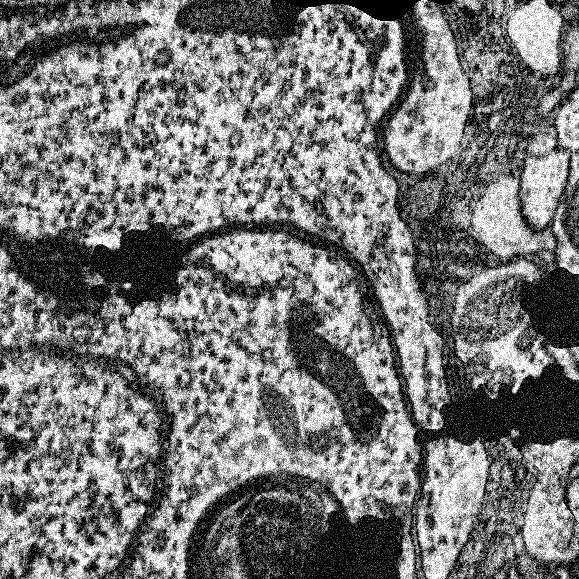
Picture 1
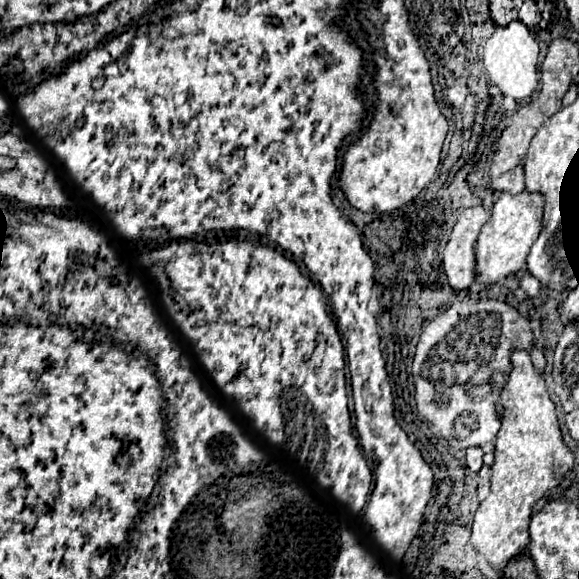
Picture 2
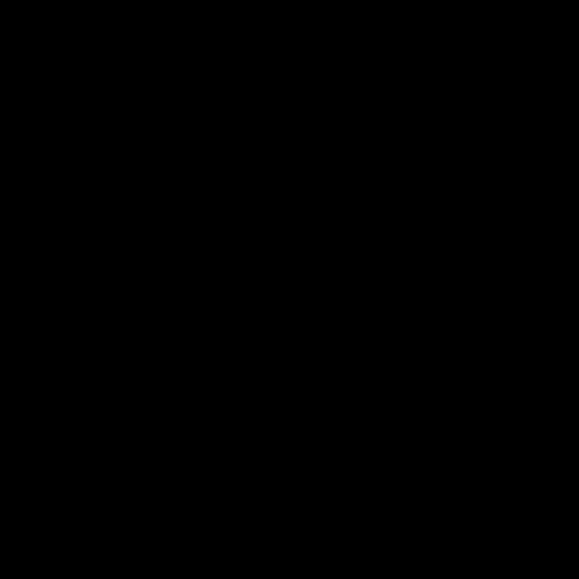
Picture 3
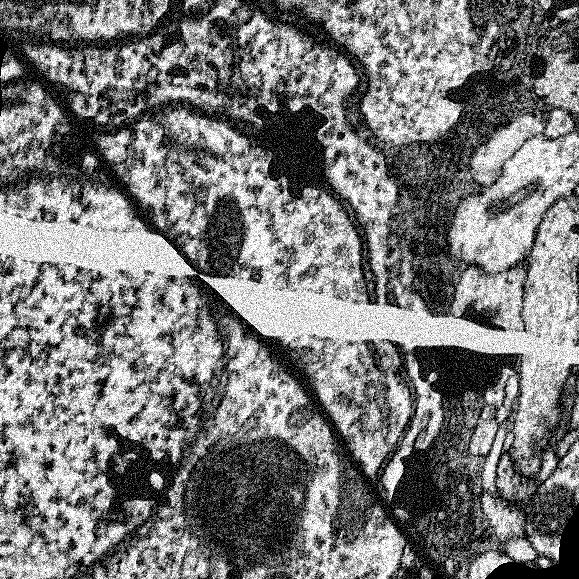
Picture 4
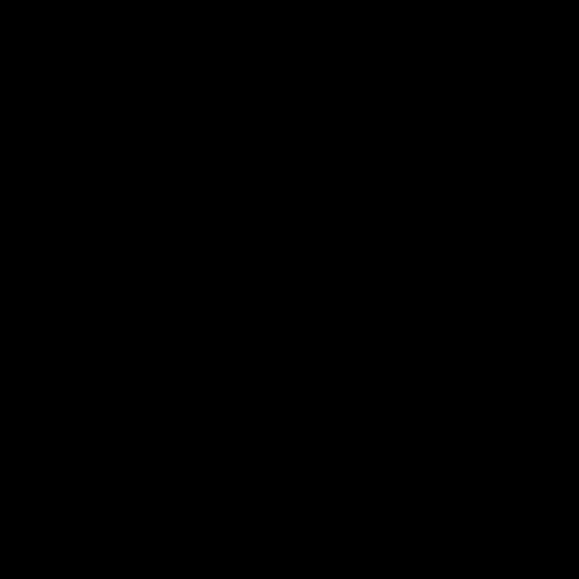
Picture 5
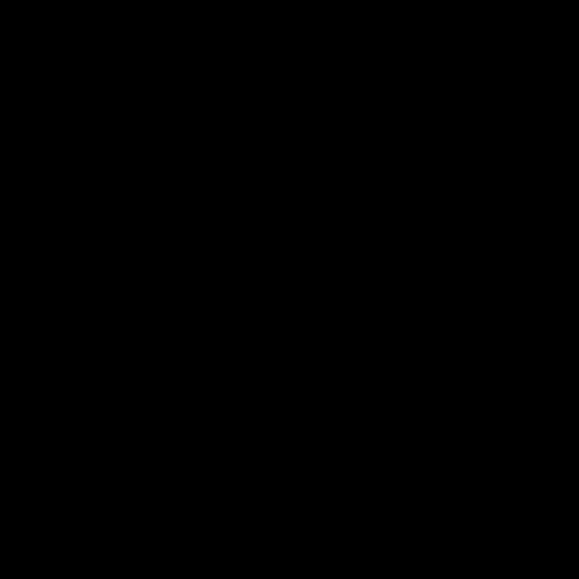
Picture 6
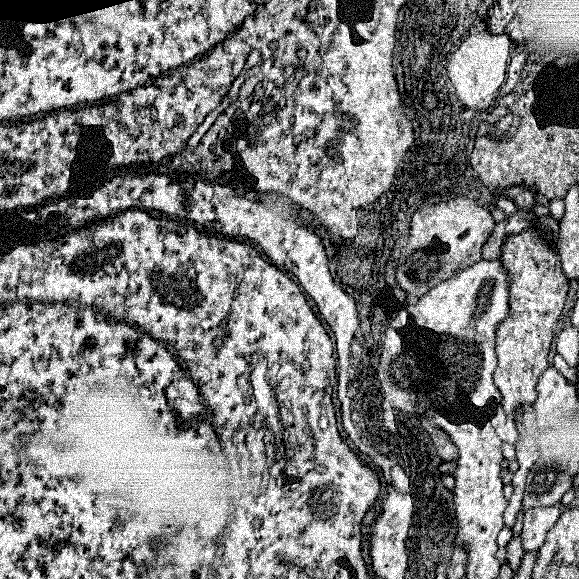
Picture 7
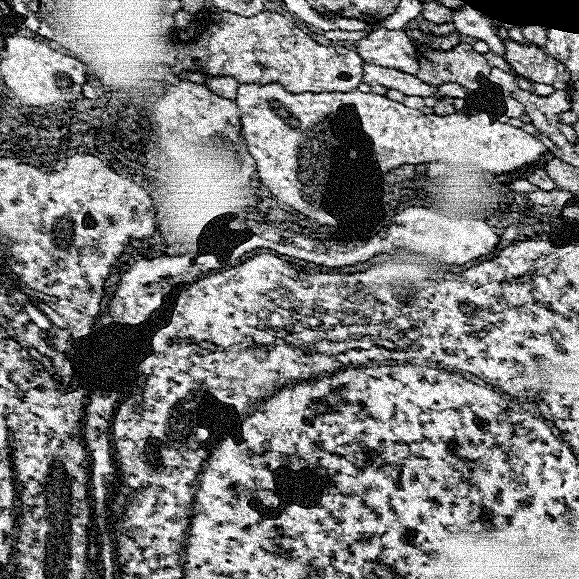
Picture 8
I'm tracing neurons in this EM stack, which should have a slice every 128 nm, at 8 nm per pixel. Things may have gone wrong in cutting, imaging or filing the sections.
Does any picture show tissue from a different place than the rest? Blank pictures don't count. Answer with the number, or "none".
none

